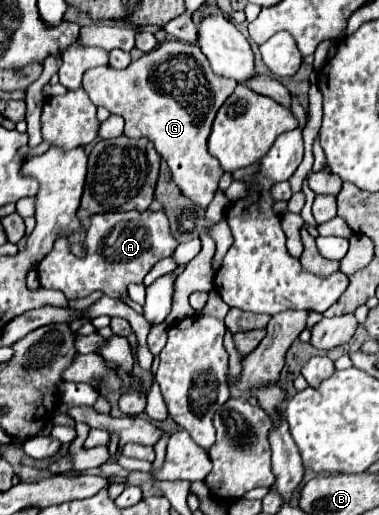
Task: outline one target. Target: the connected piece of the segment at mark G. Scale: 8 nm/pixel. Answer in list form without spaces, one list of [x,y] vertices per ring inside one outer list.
[[[164,41],[122,71],[102,65],[90,69],[84,77],[84,89],[92,103],[106,107],[114,115],[122,115],[126,121],[124,135],[148,137],[168,163],[172,179],[182,195],[202,209],[210,205],[222,177],[222,167],[208,153],[206,139],[216,111],[232,95],[236,85],[236,81],[218,77],[212,71],[198,45],[184,41]]]

